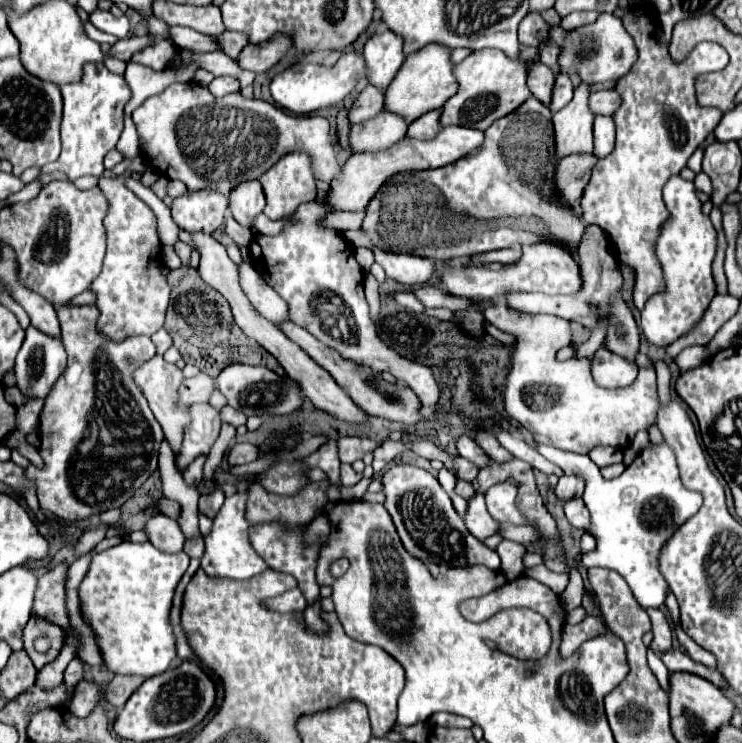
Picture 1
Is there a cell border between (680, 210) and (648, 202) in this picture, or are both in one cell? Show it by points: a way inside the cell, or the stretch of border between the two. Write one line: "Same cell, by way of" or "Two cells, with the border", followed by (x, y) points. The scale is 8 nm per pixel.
Two cells, with the border (658, 261), (654, 249), (663, 226), (670, 220), (670, 212), (667, 210), (663, 200), (662, 189), (671, 176), (680, 175)

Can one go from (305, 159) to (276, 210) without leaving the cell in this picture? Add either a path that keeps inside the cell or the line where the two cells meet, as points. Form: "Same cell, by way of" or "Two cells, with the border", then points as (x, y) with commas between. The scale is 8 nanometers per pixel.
Same cell, by way of (284, 182)

